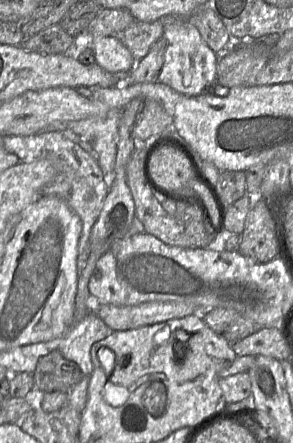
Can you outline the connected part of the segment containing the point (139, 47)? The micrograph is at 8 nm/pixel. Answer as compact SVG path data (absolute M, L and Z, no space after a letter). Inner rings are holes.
M136 20L117 38L130 50L135 60L145 57L151 47L164 35L163 21L143 22Z

